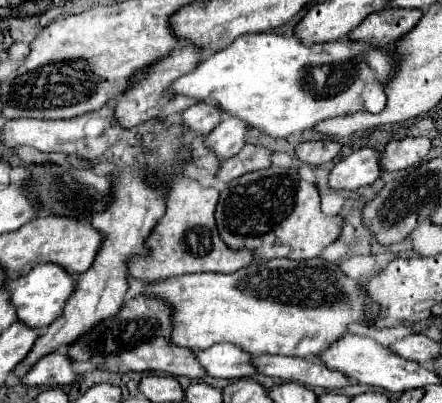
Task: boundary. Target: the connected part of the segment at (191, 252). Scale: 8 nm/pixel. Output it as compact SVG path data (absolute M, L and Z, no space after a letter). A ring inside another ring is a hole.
M174 178L168 194L166 214L154 228L154 234L146 240L152 248L150 256L130 258L130 276L142 284L162 282L194 272L236 272L244 266L254 264L252 250L230 250L222 238L218 238L214 210L218 204L218 190L202 186L198 180Z

